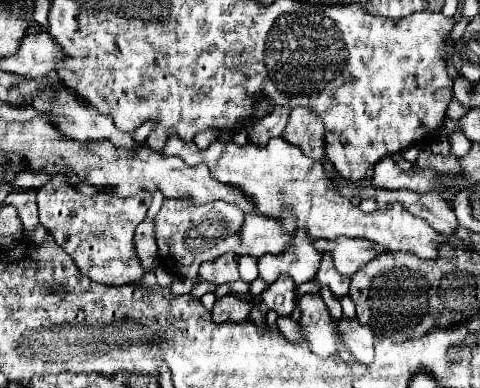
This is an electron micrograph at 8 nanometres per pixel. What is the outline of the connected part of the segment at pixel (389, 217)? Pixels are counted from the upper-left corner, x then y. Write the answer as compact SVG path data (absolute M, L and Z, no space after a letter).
M174 129L168 131L166 145L162 149L164 155L178 155L186 161L186 165L204 163L210 169L210 175L224 185L230 185L256 205L260 215L272 215L274 219L280 217L282 209L290 209L298 229L306 229L312 233L312 239L338 239L338 237L358 237L370 239L374 243L386 245L388 251L404 251L414 253L420 257L436 257L436 247L442 241L464 245L456 237L444 237L434 231L422 219L412 217L408 211L400 207L390 207L386 213L362 213L354 207L348 199L344 199L332 185L330 179L324 175L320 161L310 159L304 155L300 147L294 147L282 137L274 137L268 145L260 147L252 141L246 145L236 145L234 141L222 143L214 141L208 149L198 149L194 141L182 141Z

